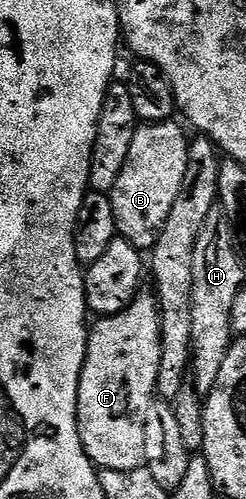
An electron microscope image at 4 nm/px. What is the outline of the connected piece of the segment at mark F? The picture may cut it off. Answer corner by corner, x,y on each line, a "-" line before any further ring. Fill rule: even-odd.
139,294
129,306
113,316
102,316
97,320
98,324
92,325
89,333
89,349
85,355
85,365
81,371
81,381
77,391
77,429
81,435
81,445
85,447
85,453
98,469
110,468
116,472
134,472
135,469
142,467
146,463
144,448
144,430
147,422
147,414
151,404
154,403
157,390
157,375
161,365
161,312
158,308
156,295

